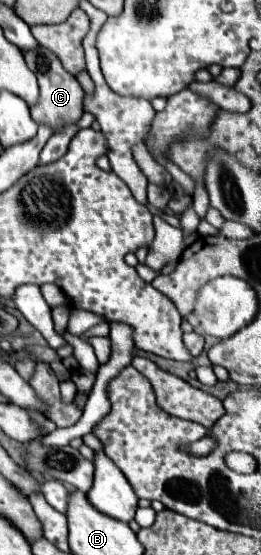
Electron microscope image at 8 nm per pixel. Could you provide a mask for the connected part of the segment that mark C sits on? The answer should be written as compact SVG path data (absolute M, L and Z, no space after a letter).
M38 47L36 51L22 51L26 65L30 67L30 71L34 71L38 85L40 85L40 97L36 107L30 107L32 119L36 123L48 123L54 131L58 131L60 127L68 125L68 123L76 123L82 117L82 101L84 101L84 91L80 87L80 83L76 81L76 77L72 77L62 61L52 55L52 51Z

